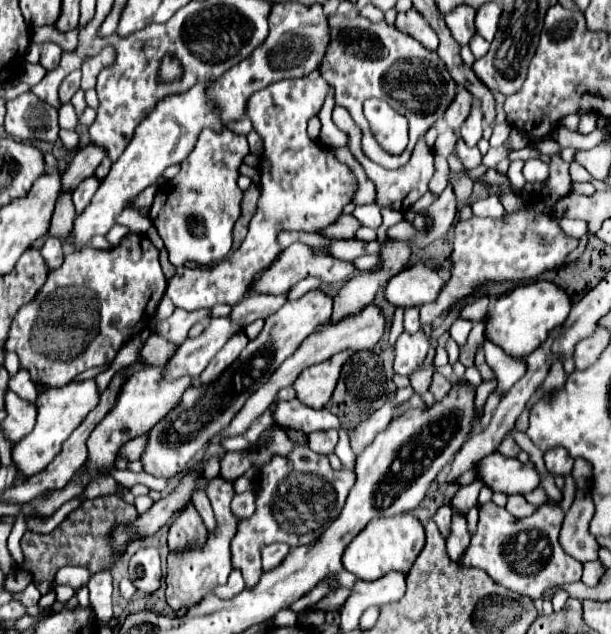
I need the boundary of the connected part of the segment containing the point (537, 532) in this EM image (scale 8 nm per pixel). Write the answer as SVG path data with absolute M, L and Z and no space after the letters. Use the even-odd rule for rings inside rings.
M487 502L479 506L479 526L471 538L469 550L463 556L461 564L481 568L497 584L533 600L541 598L543 590L551 586L577 582L581 580L583 564L565 554L565 550L559 544L563 516L565 512L555 502L541 504L527 518L515 518L495 502Z

